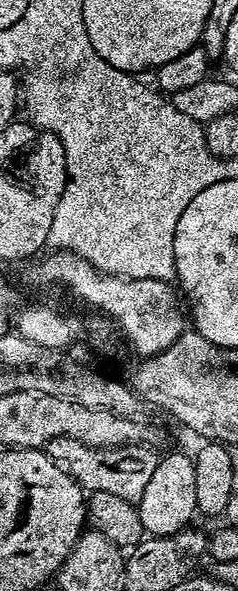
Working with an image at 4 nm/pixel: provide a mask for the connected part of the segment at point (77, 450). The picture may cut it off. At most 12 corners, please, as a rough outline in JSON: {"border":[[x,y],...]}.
{"border":[[57,437],[44,452],[83,490],[137,502],[160,457]]}

